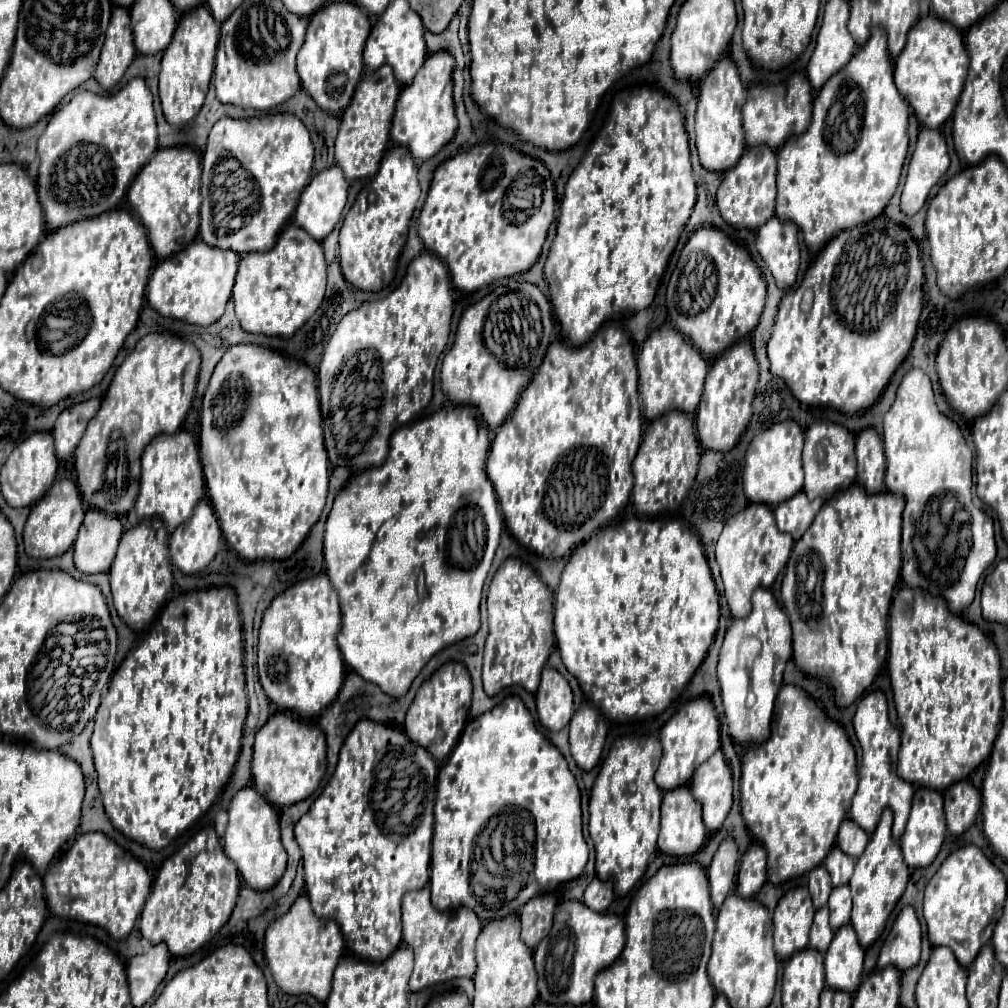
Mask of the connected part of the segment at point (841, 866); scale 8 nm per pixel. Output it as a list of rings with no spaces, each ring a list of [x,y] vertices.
[[[834,846],[824,860],[824,866],[828,868],[830,878],[832,878],[832,886],[848,884],[848,880],[854,874],[854,864],[856,864],[856,860],[852,856],[848,856],[838,846]]]

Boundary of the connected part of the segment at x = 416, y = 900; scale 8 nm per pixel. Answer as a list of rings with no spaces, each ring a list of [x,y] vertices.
[[[424,886],[422,890],[408,892],[402,898],[402,936],[408,946],[414,948],[414,972],[410,976],[410,990],[418,992],[426,986],[446,982],[452,978],[474,976],[476,960],[474,960],[474,944],[476,936],[482,930],[482,920],[474,914],[474,910],[468,910],[466,906],[460,906],[458,910],[436,910],[430,902],[430,888]]]

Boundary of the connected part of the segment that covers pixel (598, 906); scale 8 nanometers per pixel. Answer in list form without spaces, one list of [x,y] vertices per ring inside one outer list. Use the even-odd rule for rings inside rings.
[[[594,878],[586,892],[584,892],[584,902],[586,906],[590,906],[590,910],[594,912],[604,912],[616,898],[616,892],[614,892],[614,880],[608,880],[608,882],[600,882],[598,878]]]

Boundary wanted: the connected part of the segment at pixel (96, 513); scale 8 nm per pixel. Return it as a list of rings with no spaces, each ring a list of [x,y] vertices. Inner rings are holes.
[[[88,508],[74,544],[76,568],[86,574],[108,572],[122,530],[124,526],[118,516],[98,508]]]

